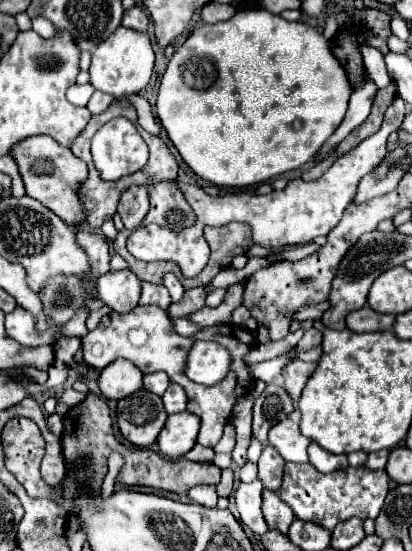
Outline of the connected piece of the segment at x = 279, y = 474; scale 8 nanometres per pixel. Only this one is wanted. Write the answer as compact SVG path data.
M265 446L259 456L259 478L265 488L279 490L283 478L283 466L285 460L277 454L277 450L273 446Z

